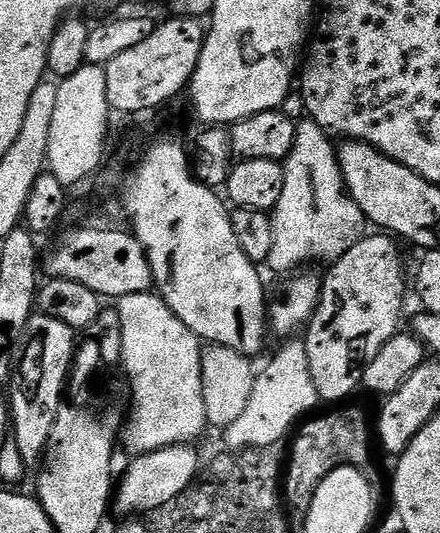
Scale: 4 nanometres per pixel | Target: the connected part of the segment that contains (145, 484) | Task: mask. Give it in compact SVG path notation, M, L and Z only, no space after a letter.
M176 444L163 450L147 452L144 456L130 459L129 469L120 473L119 483L115 488L115 508L121 512L153 512L156 508L164 509L166 506L179 499L189 489L189 485L198 474L197 452L189 444Z

